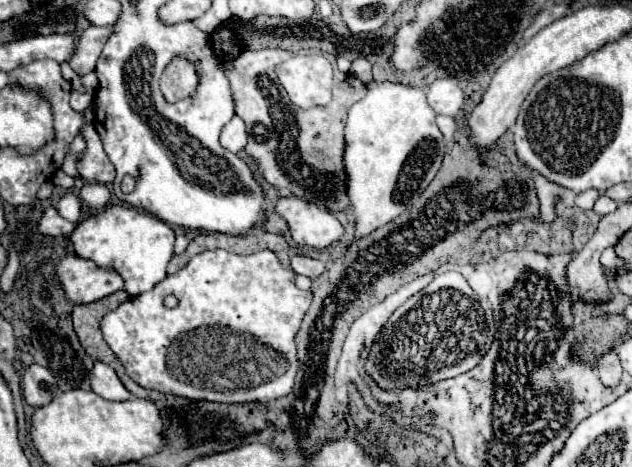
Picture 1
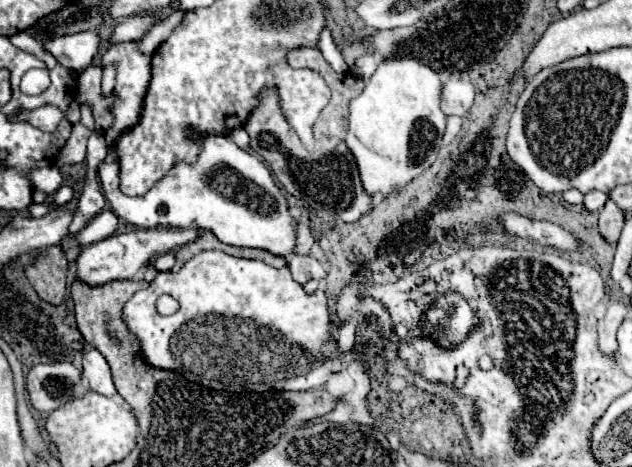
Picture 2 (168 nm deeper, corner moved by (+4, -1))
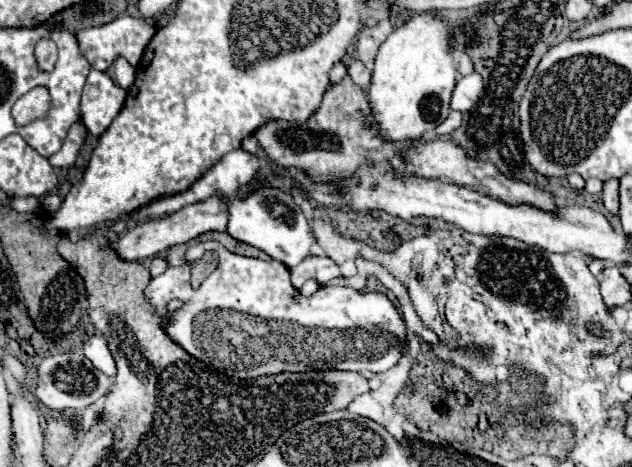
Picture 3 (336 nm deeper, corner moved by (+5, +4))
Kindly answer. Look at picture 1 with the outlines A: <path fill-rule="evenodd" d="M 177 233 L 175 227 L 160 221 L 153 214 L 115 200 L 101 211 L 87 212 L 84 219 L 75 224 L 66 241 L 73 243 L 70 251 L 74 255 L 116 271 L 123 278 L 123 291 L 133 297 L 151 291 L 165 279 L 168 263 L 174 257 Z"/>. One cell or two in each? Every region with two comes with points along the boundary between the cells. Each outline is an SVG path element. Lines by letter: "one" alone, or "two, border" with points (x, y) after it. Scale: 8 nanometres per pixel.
A: one

